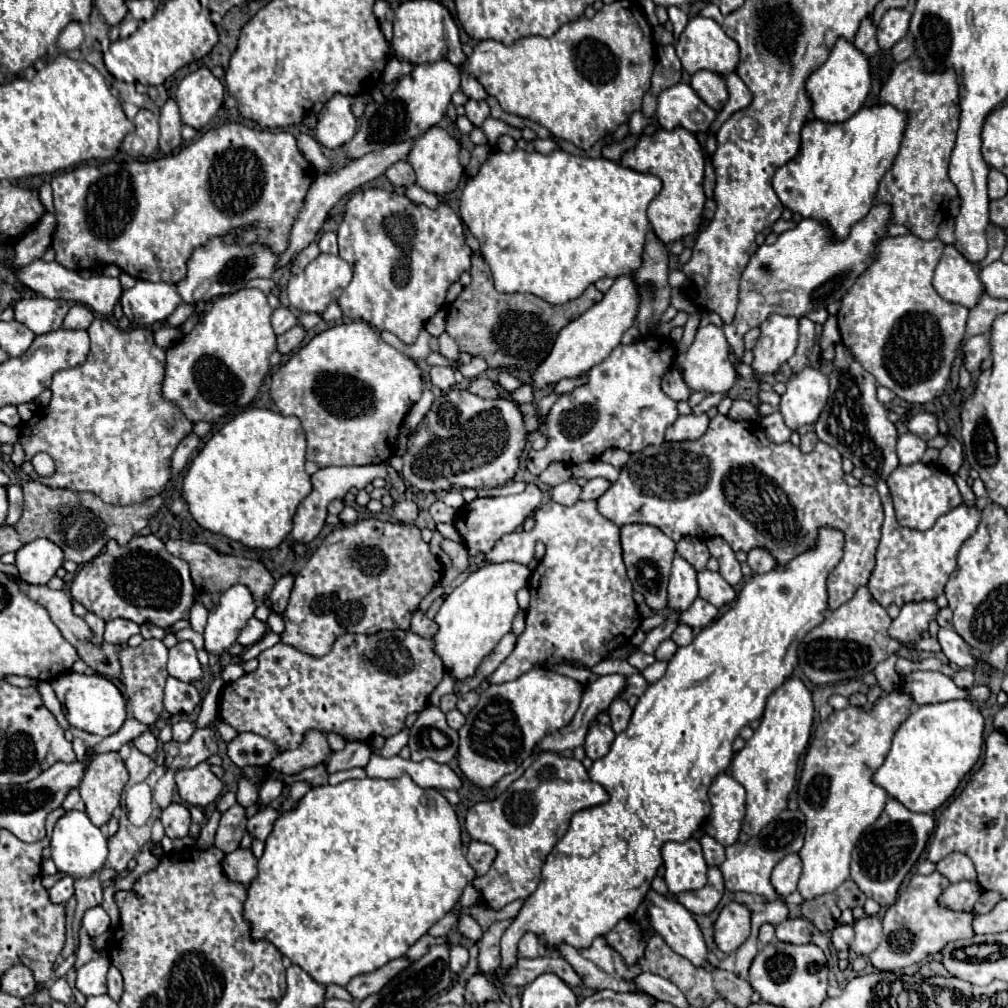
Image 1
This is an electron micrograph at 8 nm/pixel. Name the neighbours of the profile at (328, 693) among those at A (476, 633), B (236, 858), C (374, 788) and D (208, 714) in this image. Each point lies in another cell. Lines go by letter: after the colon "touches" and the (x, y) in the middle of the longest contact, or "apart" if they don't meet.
A: touches (437, 656)
B: apart
C: apart
D: touches (219, 698)

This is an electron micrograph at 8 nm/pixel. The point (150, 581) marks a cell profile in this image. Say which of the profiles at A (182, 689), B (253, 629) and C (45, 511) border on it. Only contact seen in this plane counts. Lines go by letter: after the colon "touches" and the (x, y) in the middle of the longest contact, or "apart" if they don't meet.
A: apart
B: apart
C: touches (106, 545)

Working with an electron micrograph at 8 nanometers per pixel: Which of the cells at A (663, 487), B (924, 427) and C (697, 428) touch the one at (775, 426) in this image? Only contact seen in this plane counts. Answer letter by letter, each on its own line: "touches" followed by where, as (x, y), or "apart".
A: touches (767, 437)
B: apart
C: apart

